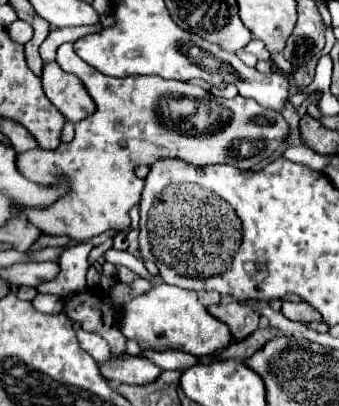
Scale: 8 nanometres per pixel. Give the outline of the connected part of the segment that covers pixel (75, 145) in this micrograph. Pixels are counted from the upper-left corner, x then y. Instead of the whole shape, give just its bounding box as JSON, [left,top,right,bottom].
[18,43,288,241]

